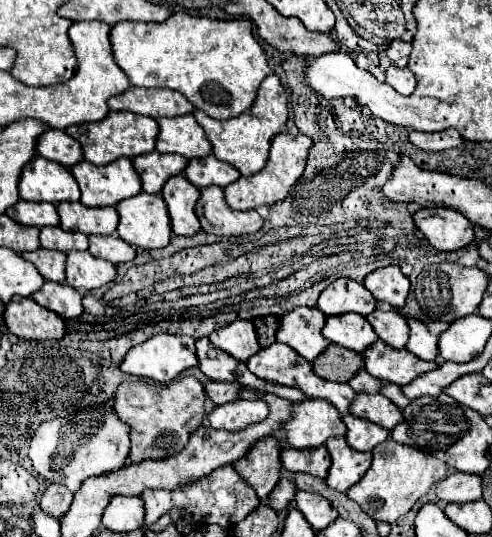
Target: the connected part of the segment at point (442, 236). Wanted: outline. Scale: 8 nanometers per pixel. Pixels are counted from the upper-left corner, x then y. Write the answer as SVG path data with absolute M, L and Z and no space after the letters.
M448 207L418 209L412 217L414 225L438 251L456 251L474 241L472 223L454 209Z

